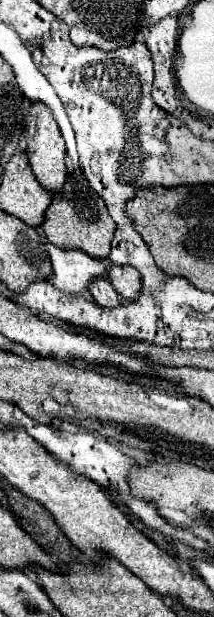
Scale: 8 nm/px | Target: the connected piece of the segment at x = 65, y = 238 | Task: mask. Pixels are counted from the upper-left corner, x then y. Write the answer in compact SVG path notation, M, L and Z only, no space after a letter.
M68 176L64 190L54 194L54 200L46 212L46 220L42 224L46 240L62 250L82 250L96 260L104 260L110 254L110 242L116 230L114 220L108 216L104 200L88 186L86 178Z

